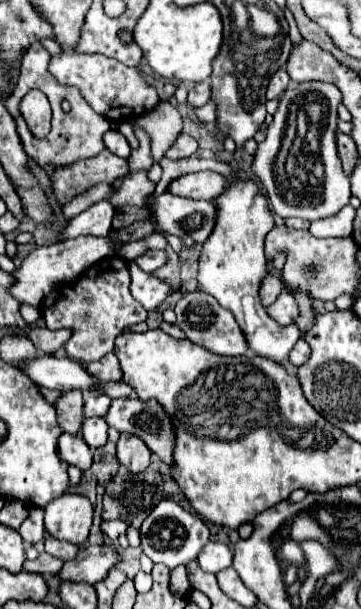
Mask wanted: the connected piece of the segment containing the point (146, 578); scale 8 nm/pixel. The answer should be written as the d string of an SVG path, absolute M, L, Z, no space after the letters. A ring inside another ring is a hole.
M138 572L136 578L134 578L134 584L136 584L136 590L138 592L148 592L152 588L152 576L146 574L146 572Z

